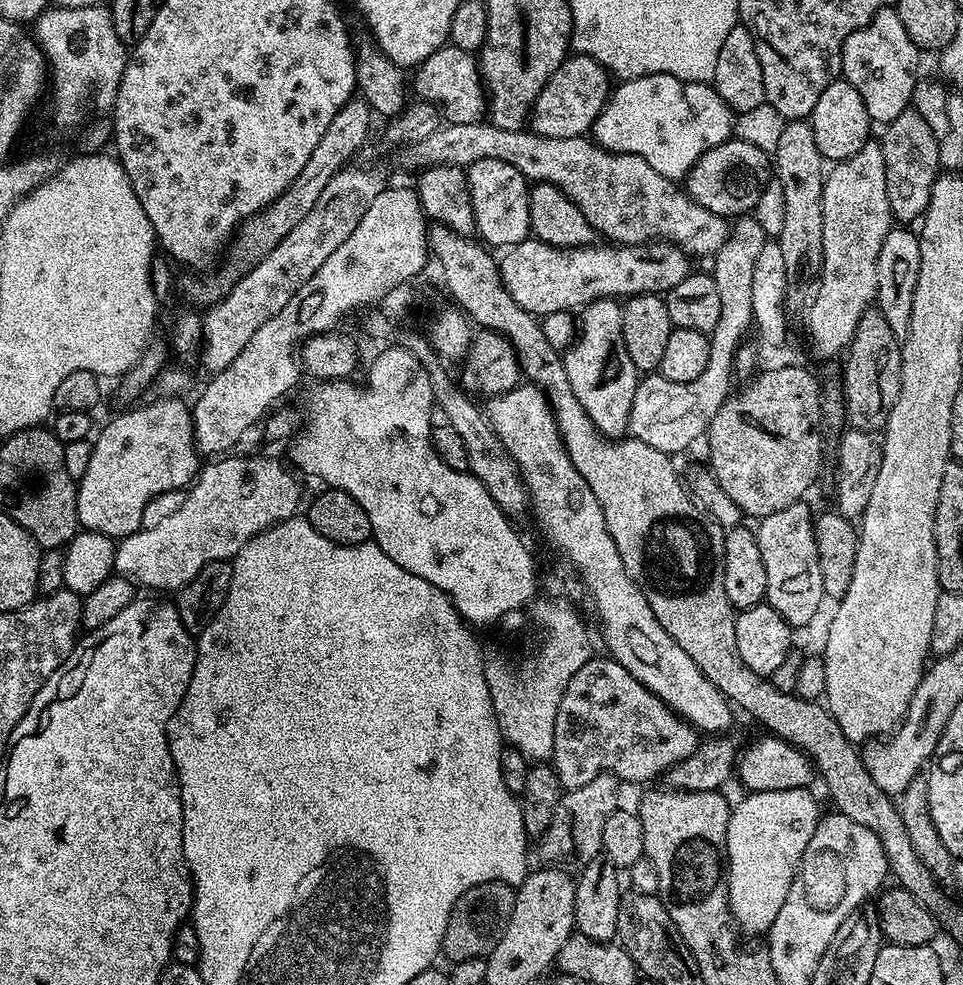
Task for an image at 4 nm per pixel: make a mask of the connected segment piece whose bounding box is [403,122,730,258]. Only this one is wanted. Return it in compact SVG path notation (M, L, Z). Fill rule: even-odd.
M466 122L465 124L445 123L434 134L425 140L407 145L403 151L408 167L423 170L434 164L449 164L455 168L467 169L469 164L482 162L482 158L496 158L498 162L510 162L530 182L553 184L572 199L582 210L586 222L590 222L593 233L605 236L605 241L616 246L631 246L634 244L651 244L663 242L669 246L681 248L689 257L711 257L717 253L728 240L730 224L727 219L718 214L710 214L702 206L688 197L687 191L680 192L673 181L668 180L654 166L650 166L640 156L625 152L607 152L600 147L595 139L587 135L574 138L546 138L538 136L530 130L498 130L490 122Z

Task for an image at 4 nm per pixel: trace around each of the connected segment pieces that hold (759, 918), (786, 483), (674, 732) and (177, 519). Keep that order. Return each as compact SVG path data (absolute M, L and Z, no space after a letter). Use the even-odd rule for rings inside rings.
M808 788L748 792L744 800L732 809L732 817L726 830L728 908L741 933L749 932L752 936L758 935L759 932L760 935L767 934L778 918L778 910L782 910L782 902L786 902L786 894L790 894L790 886L802 862L802 854L806 846L810 846L810 838L814 838L814 830L822 815L822 809L816 805L816 800L810 793Z
M768 368L760 374L751 379L740 393L729 396L706 433L707 467L734 506L738 506L745 517L755 518L778 514L778 510L786 510L786 506L801 503L812 483L819 478L820 463L824 460L824 444L820 441L821 381L816 381L804 368Z
M593 658L572 678L562 694L557 717L554 718L554 744L550 764L560 780L561 789L586 786L586 782L598 778L603 772L610 772L617 780L633 780L640 784L643 780L663 777L668 769L678 762L690 758L698 743L697 729L686 720L681 720L671 708L652 693L638 678L634 678L622 665L611 658Z
M228 454L205 463L194 483L187 489L188 497L173 512L166 513L157 524L149 523L141 527L140 531L123 537L116 545L115 571L141 589L157 588L160 591L157 593L175 594L194 579L202 566L219 560L231 561L242 550L242 546L246 546L246 542L250 542L258 533L281 524L301 511L297 473L287 463L279 464L268 456L236 455Z

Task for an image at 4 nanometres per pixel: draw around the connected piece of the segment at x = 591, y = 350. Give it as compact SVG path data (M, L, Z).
M615 299L595 300L583 309L582 315L578 320L576 340L563 353L566 378L570 382L570 390L574 390L574 398L582 402L582 410L586 410L598 431L609 438L620 438L629 431L630 410L638 383L636 367L634 362L630 362L630 354L626 354L626 342L622 342L622 307Z

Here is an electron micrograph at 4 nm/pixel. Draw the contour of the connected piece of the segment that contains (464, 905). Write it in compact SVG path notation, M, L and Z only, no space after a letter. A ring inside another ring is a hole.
M482 882L462 898L454 906L450 914L450 922L446 922L446 934L440 943L443 959L457 964L466 962L466 958L485 958L490 955L502 938L507 923L510 922L511 911L514 910L517 889L510 884L494 882Z

